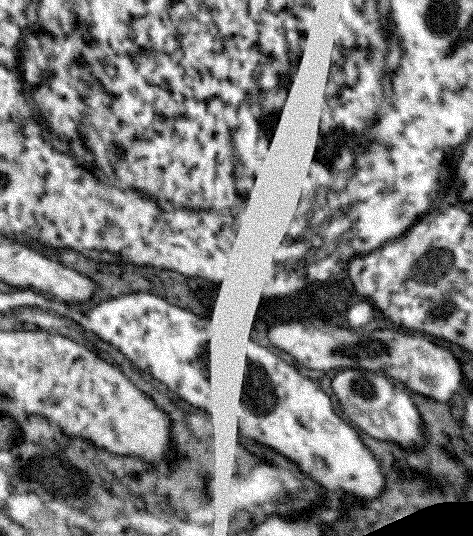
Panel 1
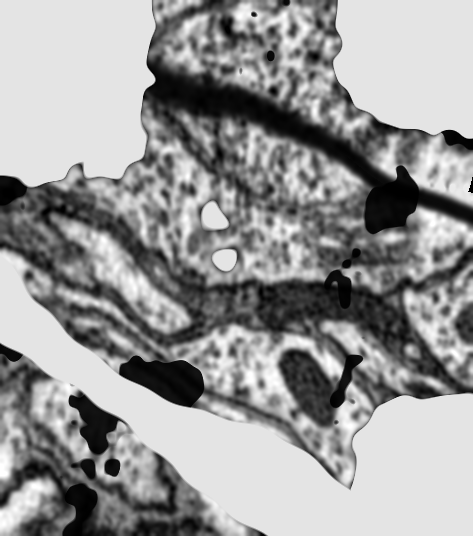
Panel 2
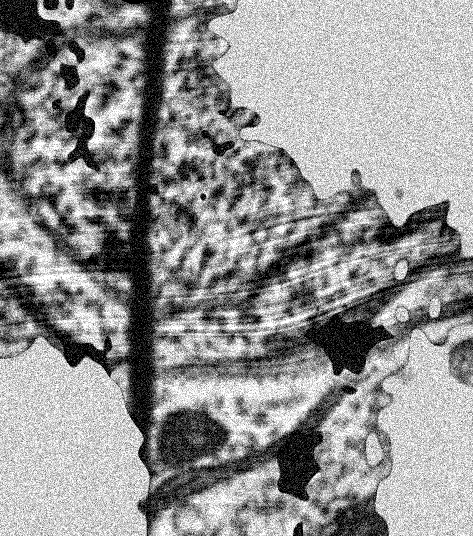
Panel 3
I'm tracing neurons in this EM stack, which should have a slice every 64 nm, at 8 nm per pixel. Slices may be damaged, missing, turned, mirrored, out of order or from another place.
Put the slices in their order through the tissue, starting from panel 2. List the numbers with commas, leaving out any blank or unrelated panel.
2, 1, 3

